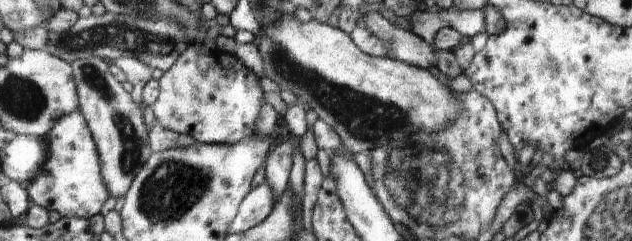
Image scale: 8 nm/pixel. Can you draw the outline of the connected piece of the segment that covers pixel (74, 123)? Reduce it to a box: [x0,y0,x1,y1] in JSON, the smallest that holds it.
[26,110,109,220]

